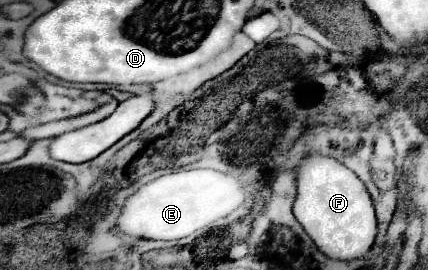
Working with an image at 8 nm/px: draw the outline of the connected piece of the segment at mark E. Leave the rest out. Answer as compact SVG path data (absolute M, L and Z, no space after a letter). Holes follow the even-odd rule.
M214 169L168 173L164 177L158 177L142 185L136 193L132 193L126 199L122 213L116 219L116 229L122 231L124 235L138 237L138 239L170 241L170 239L188 237L196 229L210 227L222 217L236 217L226 213L230 213L230 205L238 207L242 197L246 197L246 191L236 189L238 183L240 181L234 175L220 173ZM184 187L196 187L196 189L184 189Z

